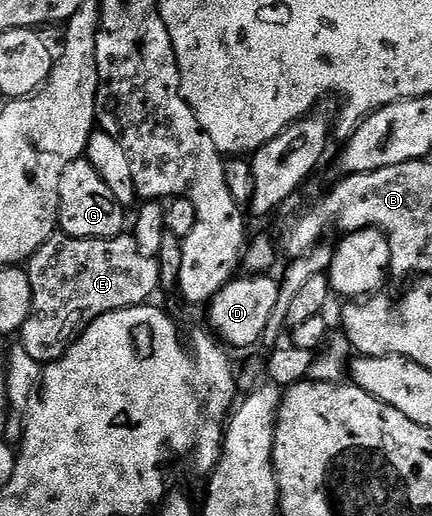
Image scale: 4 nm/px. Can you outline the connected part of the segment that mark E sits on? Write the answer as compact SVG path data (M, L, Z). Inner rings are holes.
M56 234L51 236L45 242L45 246L41 246L41 250L37 250L37 254L31 256L25 265L25 271L29 278L29 284L33 290L33 306L31 307L32 316L25 322L25 326L21 329L21 345L29 352L29 356L35 359L42 366L46 366L59 360L68 350L72 348L79 340L80 334L86 330L97 318L101 318L105 314L109 314L113 310L121 310L122 308L136 308L138 304L148 303L152 298L151 295L155 291L160 291L159 280L159 261L154 256L146 256L141 254L141 250L137 246L134 235L120 234L118 236L110 236L107 240L86 240L85 238L73 238Z

